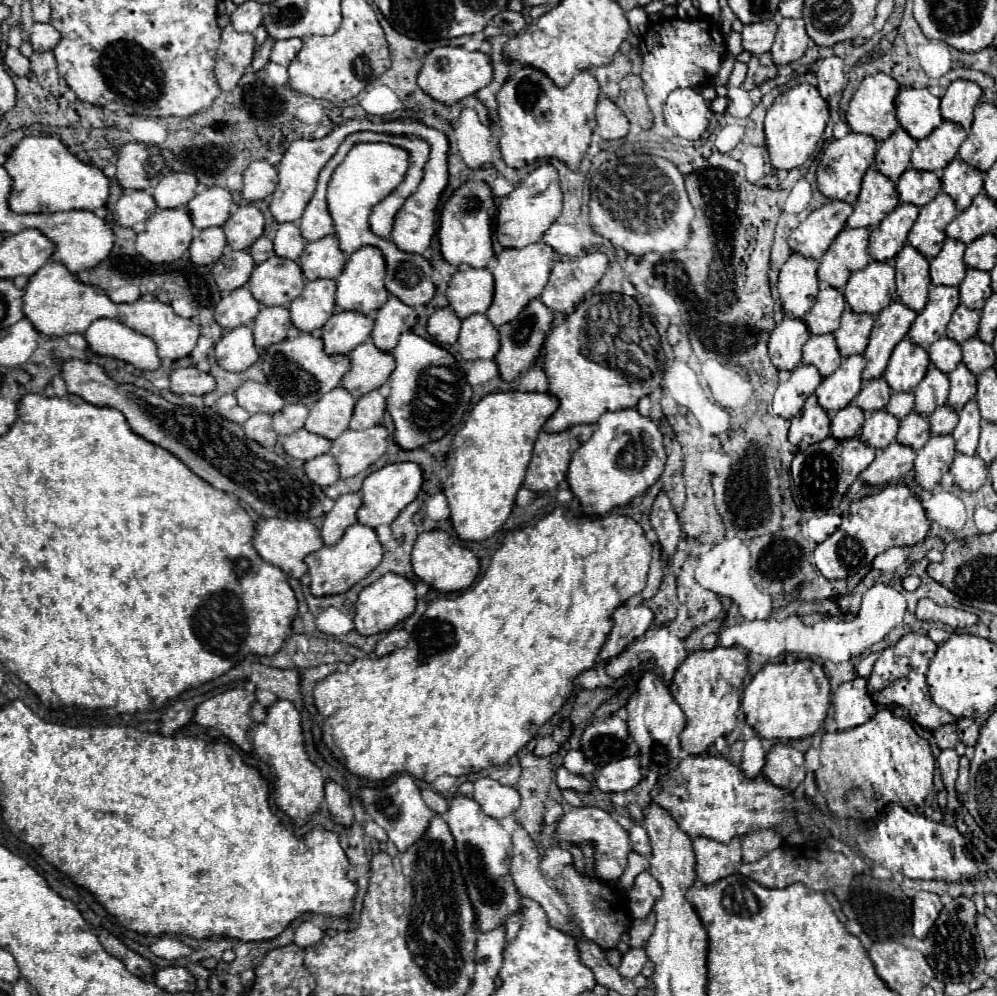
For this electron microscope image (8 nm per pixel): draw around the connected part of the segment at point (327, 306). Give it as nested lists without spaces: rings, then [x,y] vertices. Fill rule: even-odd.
[[[309,280],[299,298],[289,306],[293,326],[301,332],[313,332],[323,328],[323,324],[335,312],[335,280]]]

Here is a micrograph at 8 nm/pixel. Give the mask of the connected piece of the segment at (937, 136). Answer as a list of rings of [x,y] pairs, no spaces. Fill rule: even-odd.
[[[945,120],[927,138],[919,140],[911,156],[913,168],[931,170],[931,172],[943,170],[957,156],[957,150],[961,142],[965,142],[965,138],[967,138],[967,132],[963,130],[963,126],[957,126],[955,122]]]

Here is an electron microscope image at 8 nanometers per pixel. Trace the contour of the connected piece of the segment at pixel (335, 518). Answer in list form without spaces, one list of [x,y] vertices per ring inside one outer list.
[[[357,492],[343,494],[335,500],[335,506],[331,508],[329,514],[325,514],[323,528],[321,528],[321,536],[327,546],[337,544],[341,540],[341,536],[345,534],[345,530],[357,522],[357,510],[359,510],[361,502],[363,502],[363,498]]]

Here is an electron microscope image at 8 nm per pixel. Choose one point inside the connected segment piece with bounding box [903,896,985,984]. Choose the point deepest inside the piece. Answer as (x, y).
(953, 950)

